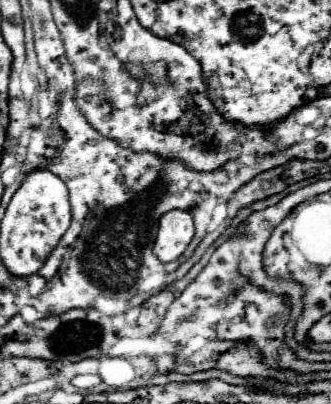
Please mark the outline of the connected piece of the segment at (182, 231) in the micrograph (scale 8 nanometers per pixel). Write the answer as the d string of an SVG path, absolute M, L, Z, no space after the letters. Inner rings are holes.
M169 210L159 218L159 230L157 230L153 254L161 262L173 262L187 250L194 234L194 222L189 212Z

